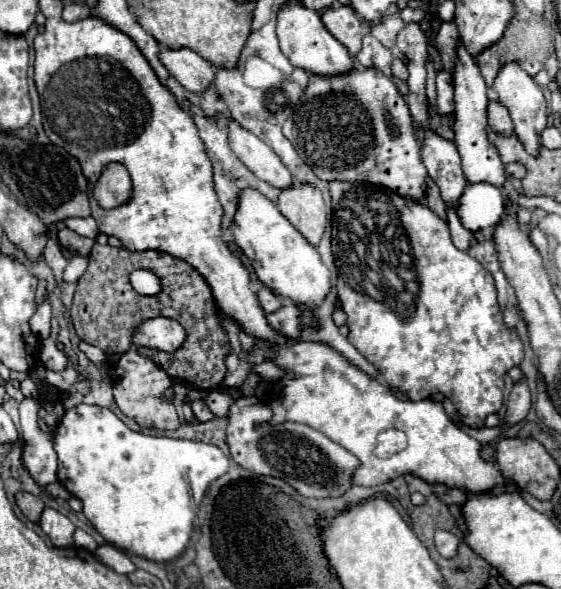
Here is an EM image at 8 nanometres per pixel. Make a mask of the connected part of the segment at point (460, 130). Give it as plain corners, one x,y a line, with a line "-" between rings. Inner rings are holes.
458,44
458,60
454,66
454,122
452,122
452,130
454,130
454,144
460,152
462,158
462,170
464,176
468,180
468,184
478,184
478,182
486,182
486,184
494,184
496,188
502,188
506,182
506,172
504,172
504,164
498,156
498,150
494,148
494,144
488,138
488,122
486,122
486,106
488,106
488,98
486,98
486,84
484,78
480,74
478,62
466,52
466,48
462,44

